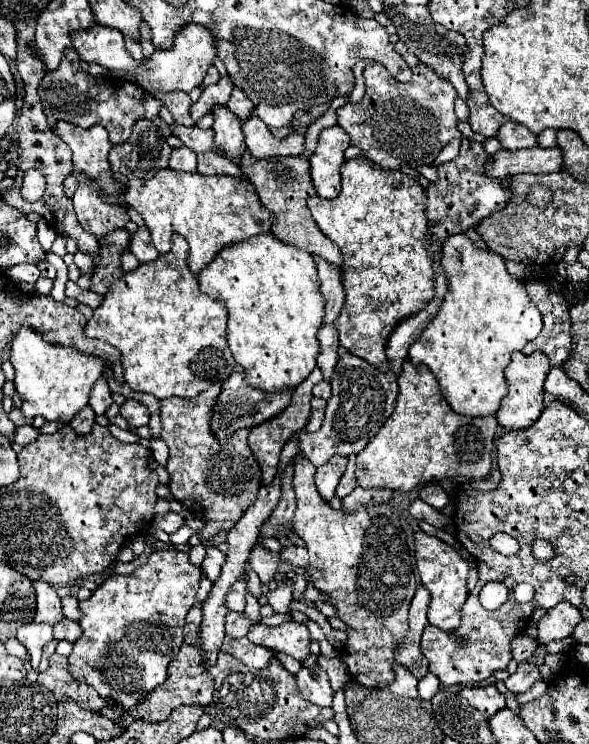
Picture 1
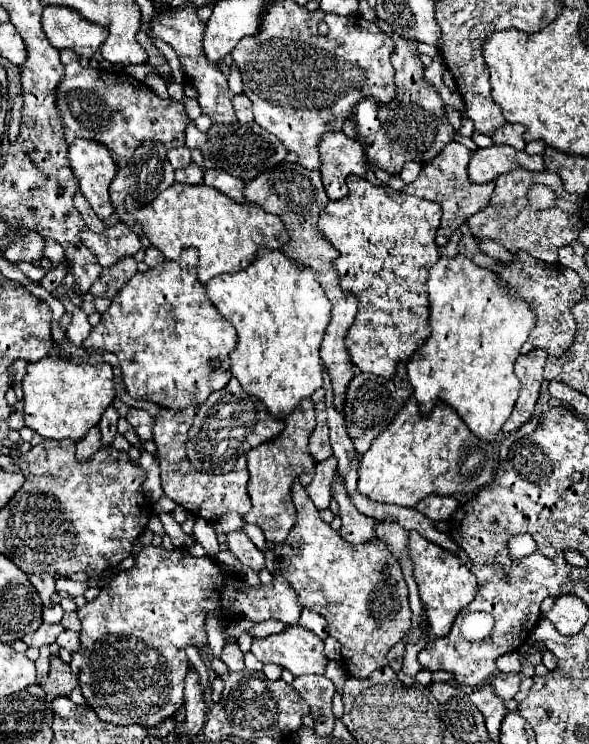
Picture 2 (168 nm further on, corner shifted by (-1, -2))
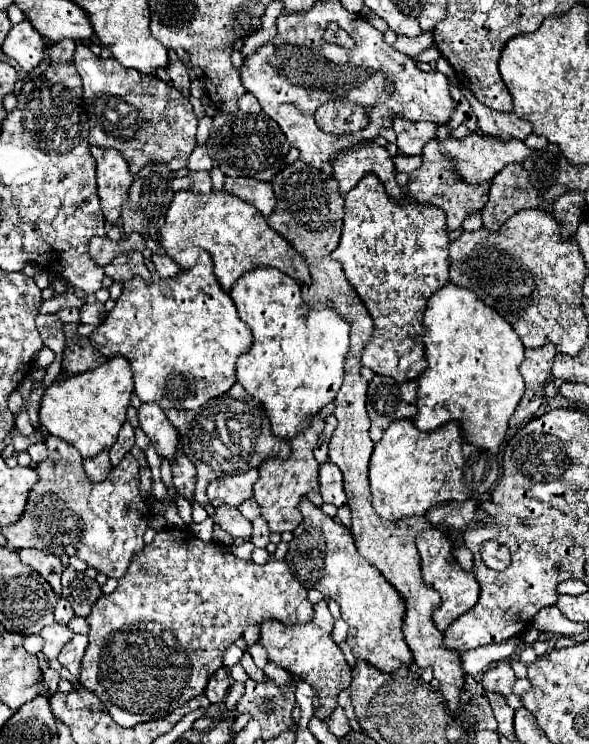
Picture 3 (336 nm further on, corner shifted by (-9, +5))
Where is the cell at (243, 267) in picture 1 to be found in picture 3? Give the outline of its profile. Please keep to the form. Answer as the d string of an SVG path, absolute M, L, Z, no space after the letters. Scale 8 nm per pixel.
M276 268L246 272L228 294L236 304L238 316L254 334L252 348L236 362L238 382L264 404L272 432L280 438L290 438L306 428L308 416L334 400L344 376L350 324L338 316L330 302L320 310L306 304L300 298L300 280Z

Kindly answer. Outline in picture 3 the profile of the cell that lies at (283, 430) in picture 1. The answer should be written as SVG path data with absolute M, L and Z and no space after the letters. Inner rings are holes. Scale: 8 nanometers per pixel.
M314 414L314 416L310 416L308 426L302 432L298 432L298 436L294 436L290 440L290 444L292 444L290 458L286 458L286 460L282 460L282 458L262 460L262 464L258 468L260 478L254 484L254 500L260 504L262 516L266 518L270 532L278 532L278 534L292 532L300 524L300 520L302 520L300 498L302 496L310 496L310 498L314 496L314 504L322 506L318 486L314 486L314 482L318 482L318 468L320 466L318 466L314 454L312 454L314 446L318 444L318 438L320 438L322 430L324 430L324 418ZM316 496L318 496L318 502L316 502Z

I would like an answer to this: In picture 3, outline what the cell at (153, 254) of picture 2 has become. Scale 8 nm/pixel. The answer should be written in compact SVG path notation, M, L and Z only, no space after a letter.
M152 254L152 262L154 262L154 266L162 278L170 278L170 276L176 276L180 272L180 266L166 254L164 256Z

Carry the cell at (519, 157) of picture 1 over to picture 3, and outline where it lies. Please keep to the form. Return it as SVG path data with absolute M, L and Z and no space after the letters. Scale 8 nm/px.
M472 132L464 138L448 138L442 142L442 152L452 156L456 162L456 172L462 180L468 180L470 184L482 184L490 182L504 166L512 162L524 162L530 156L530 148L520 140L498 140L498 136L486 136L480 132Z

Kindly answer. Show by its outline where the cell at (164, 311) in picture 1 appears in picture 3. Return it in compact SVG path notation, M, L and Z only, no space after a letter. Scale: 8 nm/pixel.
M202 250L196 266L182 270L172 280L146 284L140 276L122 286L122 296L108 312L106 320L90 334L90 342L102 356L120 354L130 360L134 372L134 392L142 402L154 402L160 408L196 410L204 402L226 394L236 382L236 358L252 344L250 328L236 314L236 306L228 292L218 284L212 272L212 256Z

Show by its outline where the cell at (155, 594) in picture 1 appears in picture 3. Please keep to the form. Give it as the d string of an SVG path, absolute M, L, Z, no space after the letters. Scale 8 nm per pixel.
M166 528L162 532L158 532L154 536L154 540L150 544L146 544L142 548L142 552L136 552L134 554L134 560L130 562L126 574L118 580L118 588L112 592L112 594L102 594L96 602L94 602L94 608L90 612L90 616L86 618L88 624L90 624L90 632L88 632L88 648L82 656L82 668L80 668L80 682L82 688L94 692L102 704L106 704L110 716L120 724L120 726L126 726L126 728L132 728L140 722L148 722L148 720L158 720L162 716L168 716L170 712L178 710L180 706L184 706L190 698L198 696L204 692L206 688L206 682L208 678L218 670L222 668L222 656L226 652L226 648L230 644L234 644L244 628L248 624L256 624L256 622L262 622L262 620L280 620L280 622L286 622L286 624L306 624L310 618L312 618L312 604L308 602L308 590L290 574L288 566L286 566L286 542L280 542L276 552L270 556L270 560L260 566L260 564L254 564L254 562L244 562L240 558L236 558L232 552L228 552L228 548L216 542L202 542L198 540L188 528Z

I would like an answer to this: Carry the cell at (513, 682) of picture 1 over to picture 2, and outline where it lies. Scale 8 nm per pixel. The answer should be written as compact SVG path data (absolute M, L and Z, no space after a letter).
M496 673L494 679L490 681L494 693L506 701L506 699L512 699L516 693L518 693L518 685L520 685L520 673Z

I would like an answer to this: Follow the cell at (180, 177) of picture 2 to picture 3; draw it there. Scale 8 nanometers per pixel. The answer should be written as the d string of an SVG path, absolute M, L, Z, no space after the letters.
M190 172L188 176L174 178L174 190L182 190L182 188L190 188L190 190L198 190L198 192L210 192L212 190L210 174L208 172Z

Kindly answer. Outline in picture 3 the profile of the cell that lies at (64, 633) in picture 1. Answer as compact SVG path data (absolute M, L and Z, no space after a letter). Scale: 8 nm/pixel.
M74 634L70 644L66 644L62 648L62 652L58 654L58 662L76 676L80 672L80 660L82 660L82 654L86 650L86 644L88 644L88 638L84 634Z

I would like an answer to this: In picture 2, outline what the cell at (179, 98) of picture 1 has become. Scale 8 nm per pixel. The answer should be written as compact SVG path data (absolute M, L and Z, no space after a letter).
M190 123L188 129L186 129L186 147L188 147L188 149L198 149L198 147L202 147L204 143L206 143L206 133L198 131L196 125Z

